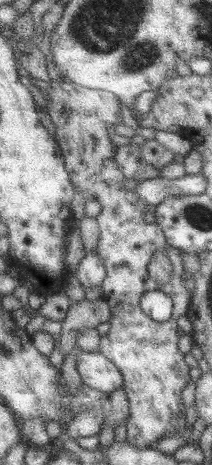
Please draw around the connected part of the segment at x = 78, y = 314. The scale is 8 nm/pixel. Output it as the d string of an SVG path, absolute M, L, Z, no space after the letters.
M101 296L96 300L83 299L75 302L68 310L68 316L62 322L61 338L57 347L60 348L64 357L79 344L78 335L82 328L96 328L102 322L110 323L112 307L110 303Z

